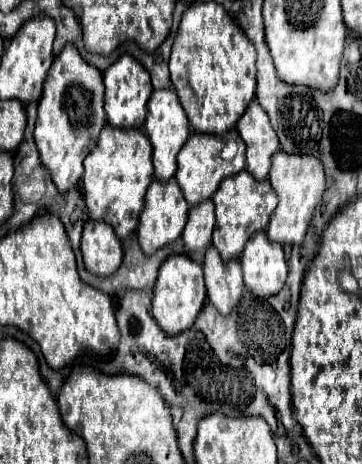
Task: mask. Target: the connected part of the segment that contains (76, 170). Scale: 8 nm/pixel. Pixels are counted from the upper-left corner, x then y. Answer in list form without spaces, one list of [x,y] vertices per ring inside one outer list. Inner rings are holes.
[[[68,43],[64,51],[54,59],[48,81],[44,83],[44,93],[38,105],[38,119],[34,129],[34,141],[40,153],[42,165],[50,171],[50,177],[58,191],[68,191],[76,187],[82,179],[82,161],[96,145],[98,133],[106,123],[104,113],[104,83],[102,73],[88,65],[76,47]]]

